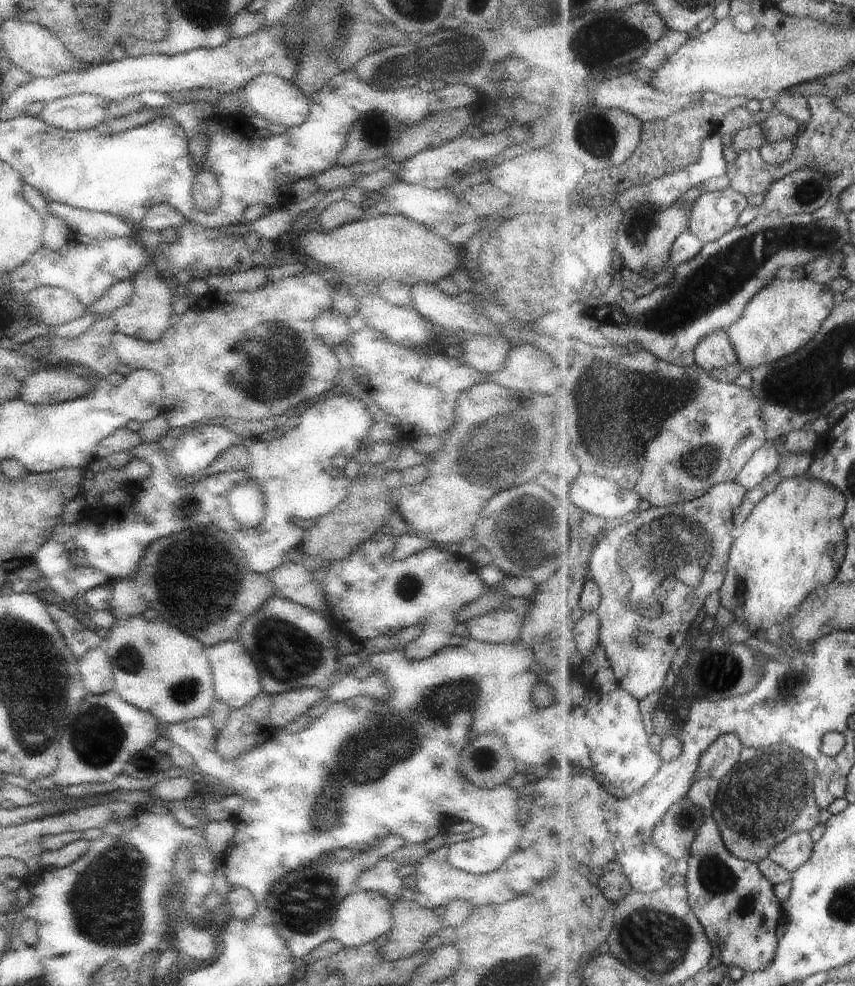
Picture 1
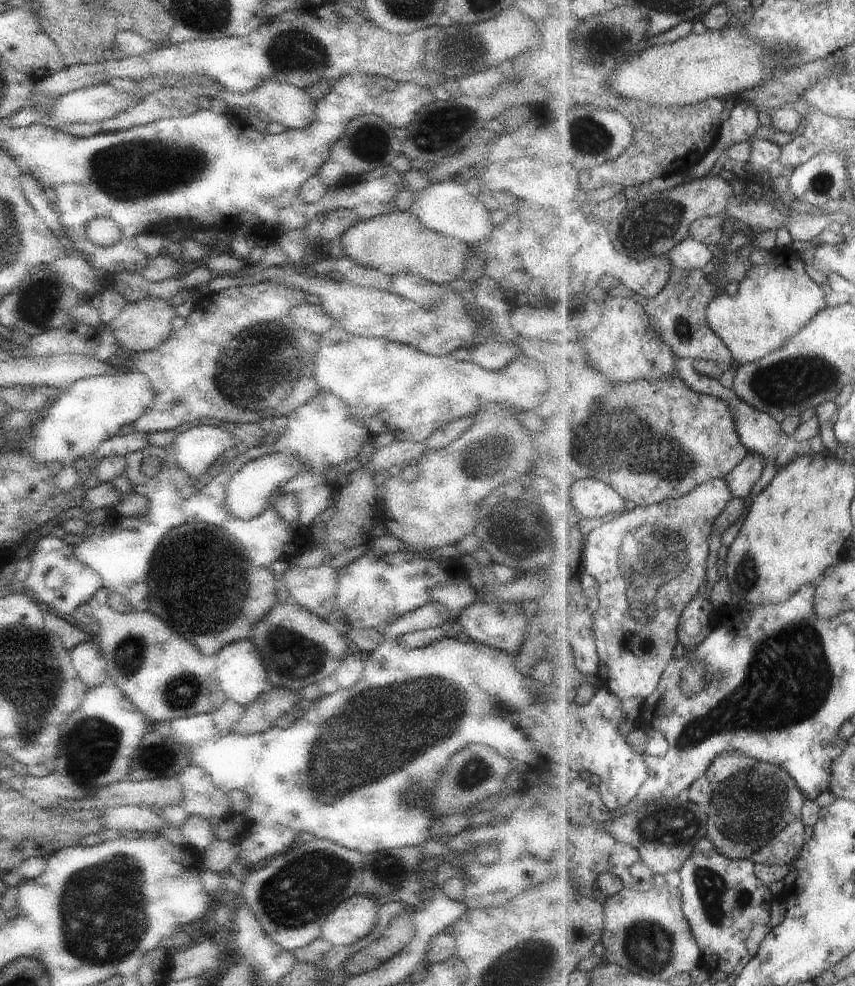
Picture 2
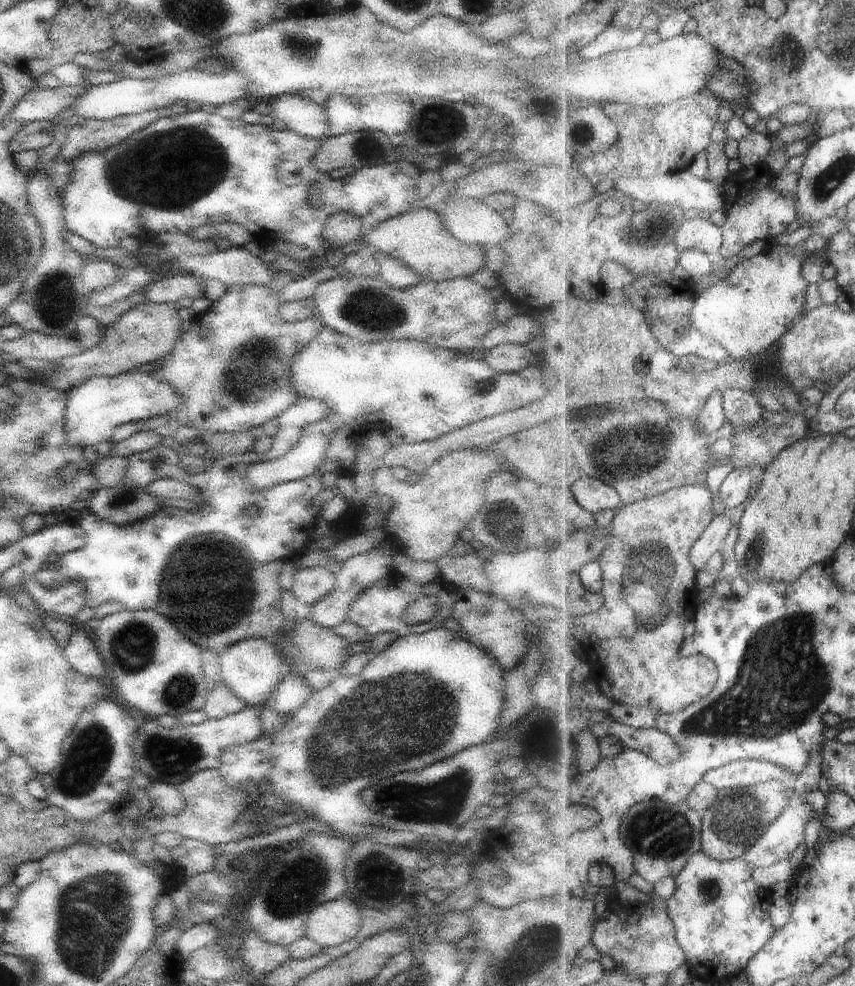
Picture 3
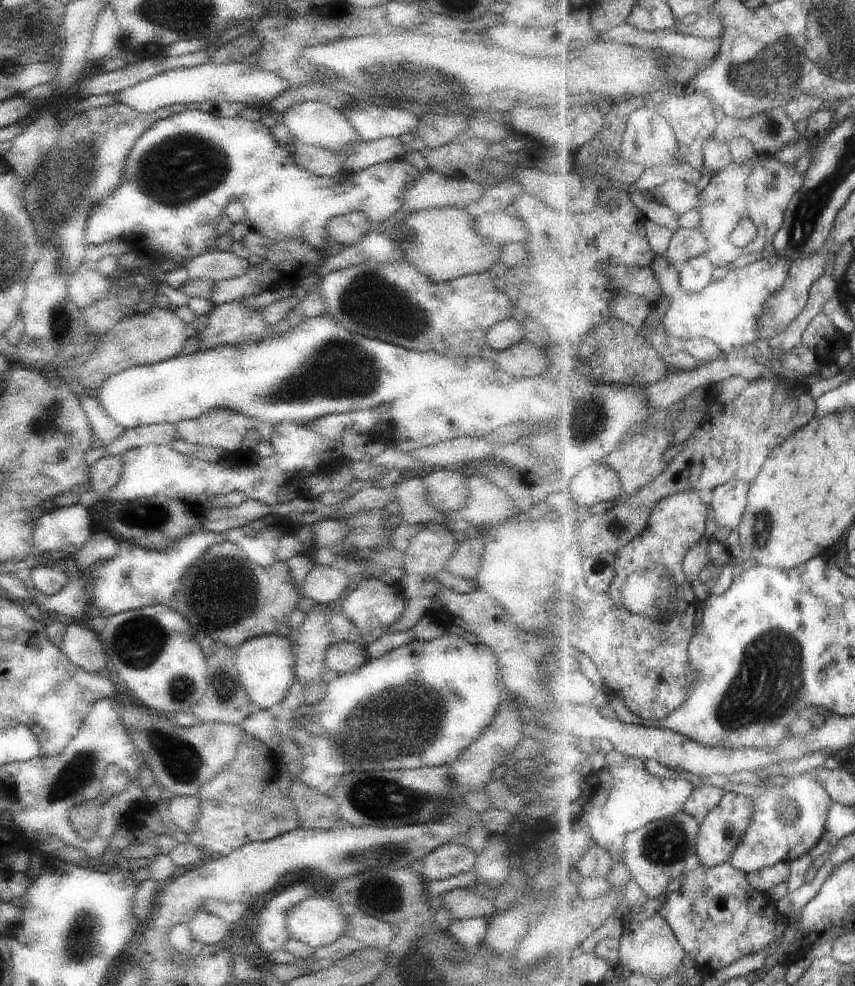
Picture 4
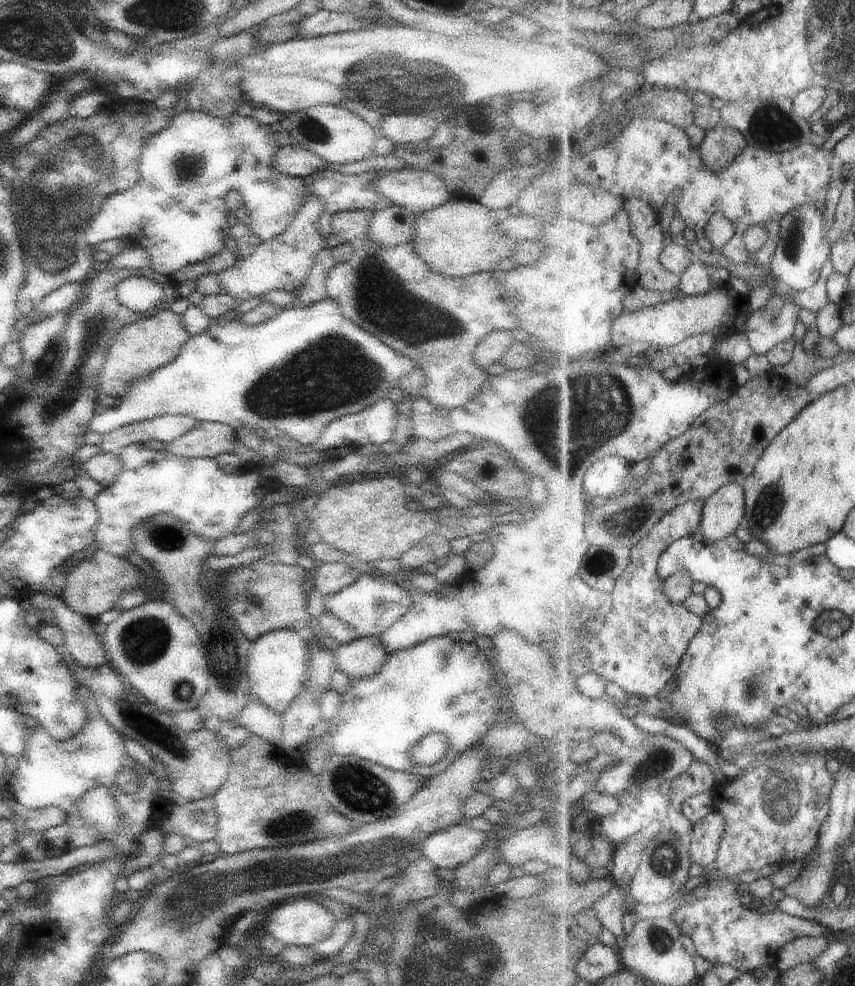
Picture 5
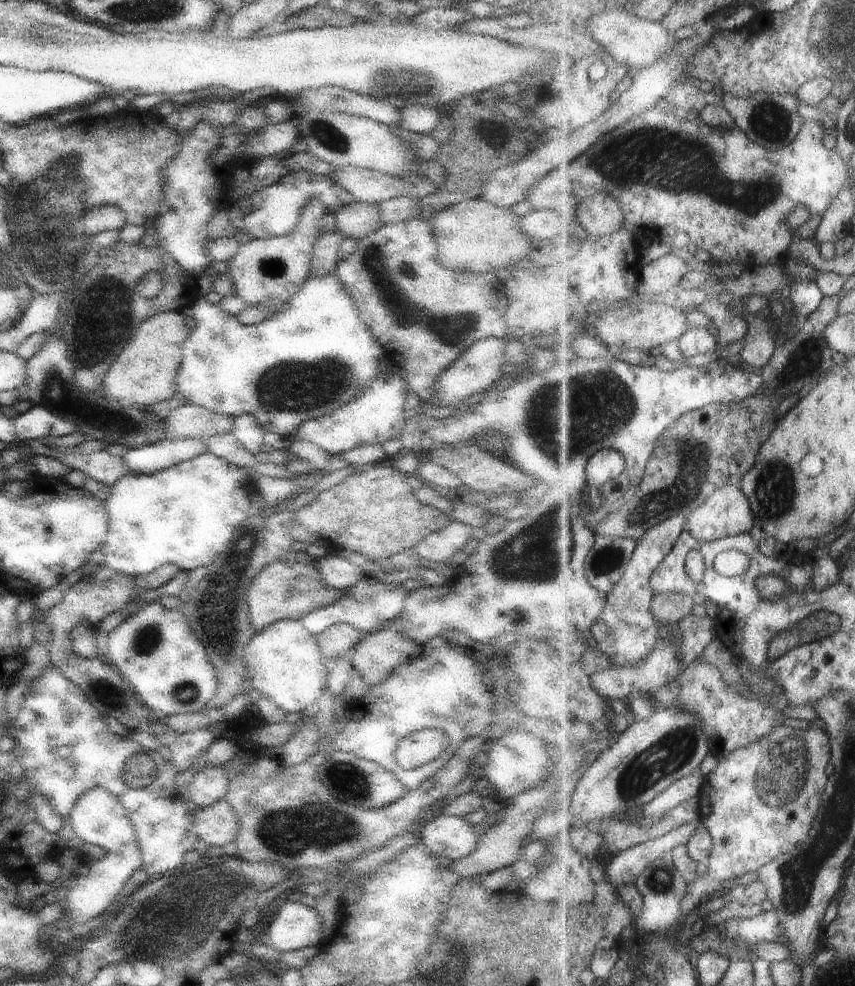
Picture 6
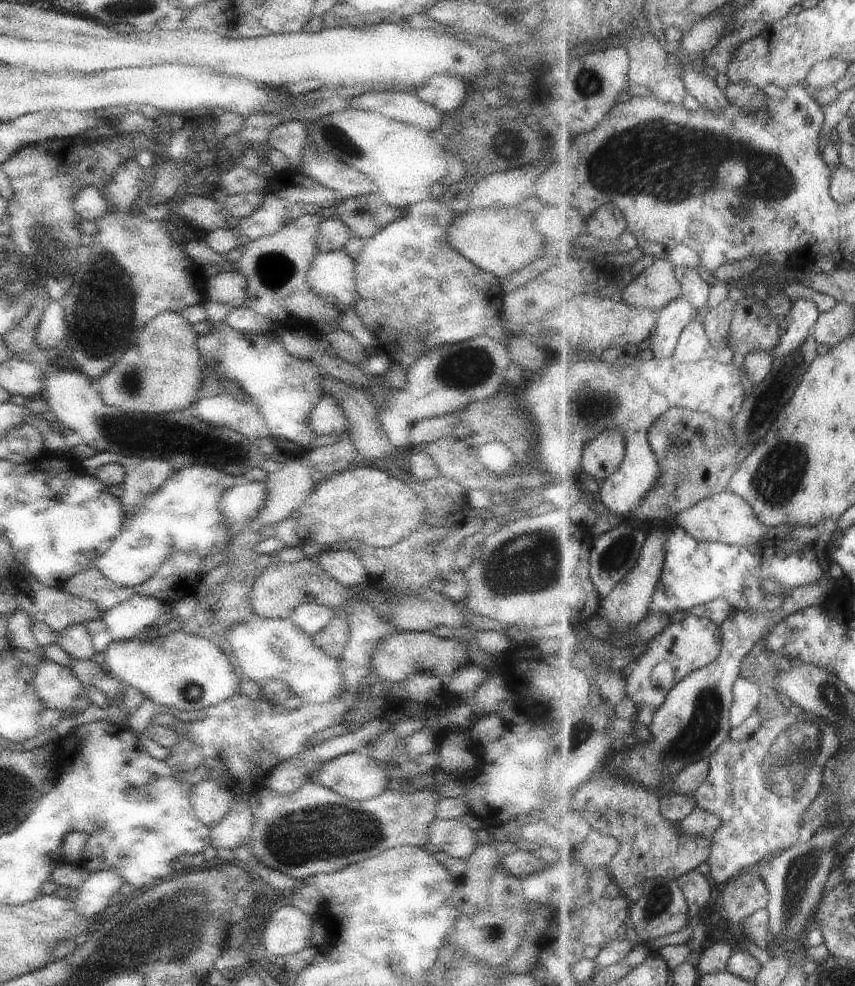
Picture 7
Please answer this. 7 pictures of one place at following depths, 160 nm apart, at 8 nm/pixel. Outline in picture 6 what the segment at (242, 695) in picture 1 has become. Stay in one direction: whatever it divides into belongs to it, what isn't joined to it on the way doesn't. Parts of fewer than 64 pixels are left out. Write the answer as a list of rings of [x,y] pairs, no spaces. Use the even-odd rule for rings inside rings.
[[[281,619],[257,631],[244,648],[244,659],[253,694],[271,700],[289,718],[316,703],[327,689],[329,664],[318,649],[316,637],[300,621]]]

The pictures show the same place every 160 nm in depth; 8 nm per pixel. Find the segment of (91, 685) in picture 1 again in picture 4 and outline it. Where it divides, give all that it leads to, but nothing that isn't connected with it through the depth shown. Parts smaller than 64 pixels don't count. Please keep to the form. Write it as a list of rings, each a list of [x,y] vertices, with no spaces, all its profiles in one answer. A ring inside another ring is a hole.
[[[69,622],[59,647],[75,666],[82,668],[85,672],[109,672],[109,662],[100,639],[87,627],[86,622]]]

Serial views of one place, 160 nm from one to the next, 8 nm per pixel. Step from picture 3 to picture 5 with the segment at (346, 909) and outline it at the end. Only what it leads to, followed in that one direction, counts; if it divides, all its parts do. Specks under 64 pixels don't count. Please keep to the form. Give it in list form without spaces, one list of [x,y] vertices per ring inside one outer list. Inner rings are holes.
[[[309,898],[290,900],[273,910],[267,931],[285,945],[301,945],[314,947],[318,942],[331,936],[337,922],[335,912]]]

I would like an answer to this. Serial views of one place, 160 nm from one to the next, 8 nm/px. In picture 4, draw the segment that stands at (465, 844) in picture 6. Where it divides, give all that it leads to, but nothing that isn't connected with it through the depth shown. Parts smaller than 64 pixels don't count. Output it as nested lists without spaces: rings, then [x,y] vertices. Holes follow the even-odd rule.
[[[445,843],[421,859],[423,865],[422,878],[426,881],[442,881],[471,871],[476,856],[477,854],[471,847]]]

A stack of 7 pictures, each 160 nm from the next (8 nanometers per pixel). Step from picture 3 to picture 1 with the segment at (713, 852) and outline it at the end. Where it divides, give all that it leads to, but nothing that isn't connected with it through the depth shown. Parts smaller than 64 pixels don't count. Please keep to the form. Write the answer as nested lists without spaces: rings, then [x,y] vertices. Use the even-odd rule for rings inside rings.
[[[777,743],[769,749],[744,747],[739,764],[722,778],[720,791],[712,815],[720,826],[728,849],[737,857],[759,864],[769,851],[786,838],[801,831],[811,832],[819,824],[821,807],[817,804],[814,786],[818,770],[816,762],[802,752]]]

